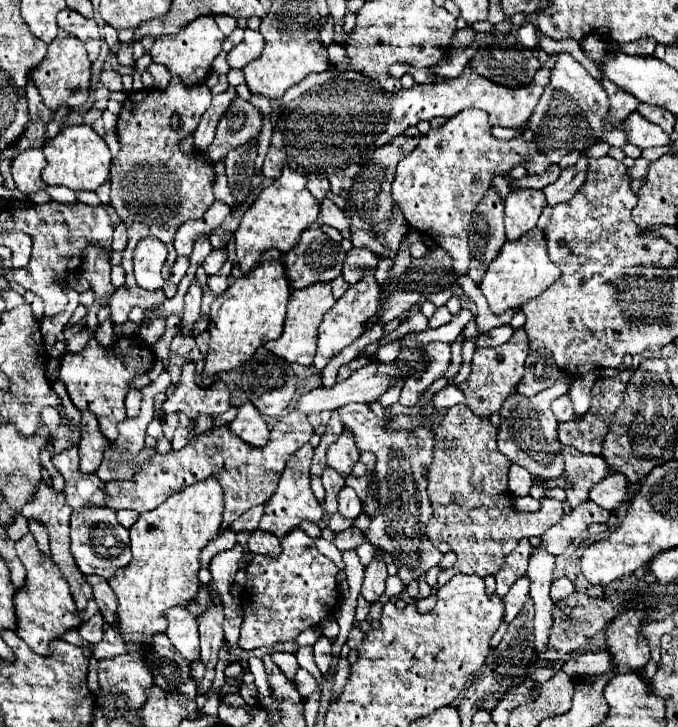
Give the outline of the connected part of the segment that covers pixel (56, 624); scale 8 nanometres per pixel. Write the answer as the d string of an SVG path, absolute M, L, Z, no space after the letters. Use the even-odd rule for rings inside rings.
M26 534L22 540L16 542L18 556L22 564L28 568L26 576L26 588L18 590L14 596L14 606L16 606L16 618L18 618L18 628L16 634L40 656L50 656L50 642L60 640L64 632L80 628L84 622L78 616L78 608L74 604L74 598L68 590L68 582L62 578L58 566L52 562L52 558L44 556L32 534Z

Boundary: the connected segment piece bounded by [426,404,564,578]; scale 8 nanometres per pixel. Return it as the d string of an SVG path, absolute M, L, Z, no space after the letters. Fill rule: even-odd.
M468 406L448 408L434 430L434 462L428 474L428 496L434 508L434 518L426 532L428 540L432 544L448 542L458 556L456 570L480 578L496 576L504 558L520 540L542 536L564 516L562 504L552 498L546 498L544 506L534 514L514 508L508 490L510 462L500 454L496 436L498 428L486 418L474 416Z

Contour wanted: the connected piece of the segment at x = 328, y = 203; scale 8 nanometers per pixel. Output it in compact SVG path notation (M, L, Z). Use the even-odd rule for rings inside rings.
M324 198L324 200L320 202L320 218L322 218L324 224L334 226L336 230L340 230L342 238L350 238L350 228L352 228L350 218L348 218L332 200Z

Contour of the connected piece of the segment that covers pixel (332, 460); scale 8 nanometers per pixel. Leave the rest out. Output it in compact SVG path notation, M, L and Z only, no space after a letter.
M348 428L326 452L328 468L334 468L342 478L352 476L352 468L358 462L358 458L360 458L360 450L358 450L358 446L352 438L352 432Z

